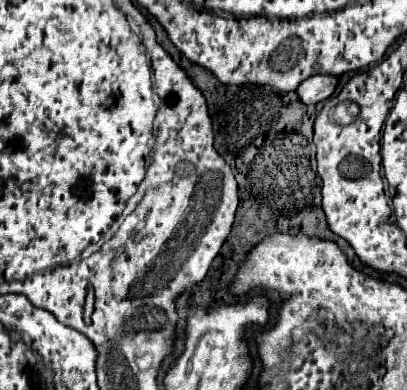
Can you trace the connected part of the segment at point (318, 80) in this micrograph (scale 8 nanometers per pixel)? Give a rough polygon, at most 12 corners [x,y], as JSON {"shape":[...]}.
{"shape":[[311,76],[297,88],[303,104],[333,96],[339,78]]}

